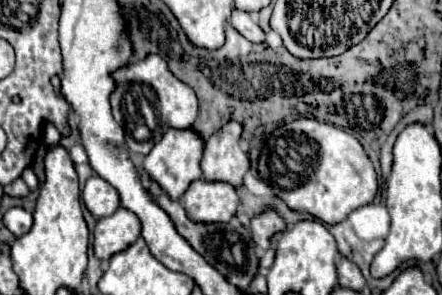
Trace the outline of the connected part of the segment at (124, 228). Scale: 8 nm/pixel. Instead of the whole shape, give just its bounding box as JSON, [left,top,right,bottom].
[93,207,141,261]

